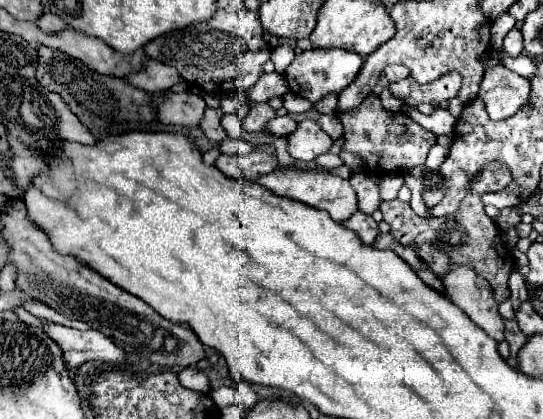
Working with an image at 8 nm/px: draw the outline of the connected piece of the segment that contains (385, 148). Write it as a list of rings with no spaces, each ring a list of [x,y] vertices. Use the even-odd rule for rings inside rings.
[[[368,94],[358,108],[338,112],[336,116],[344,126],[344,140],[346,142],[344,142],[342,150],[360,156],[362,162],[364,162],[364,172],[368,172],[372,176],[382,176],[382,174],[410,172],[414,168],[422,168],[424,186],[430,186],[430,190],[424,188],[424,192],[422,192],[424,204],[428,208],[432,208],[432,206],[442,202],[444,192],[440,188],[436,188],[442,182],[442,176],[438,174],[438,170],[432,170],[432,168],[424,166],[428,150],[436,144],[436,134],[434,132],[422,128],[416,120],[412,120],[404,112],[384,110],[382,104],[380,104],[380,98],[376,94]]]

